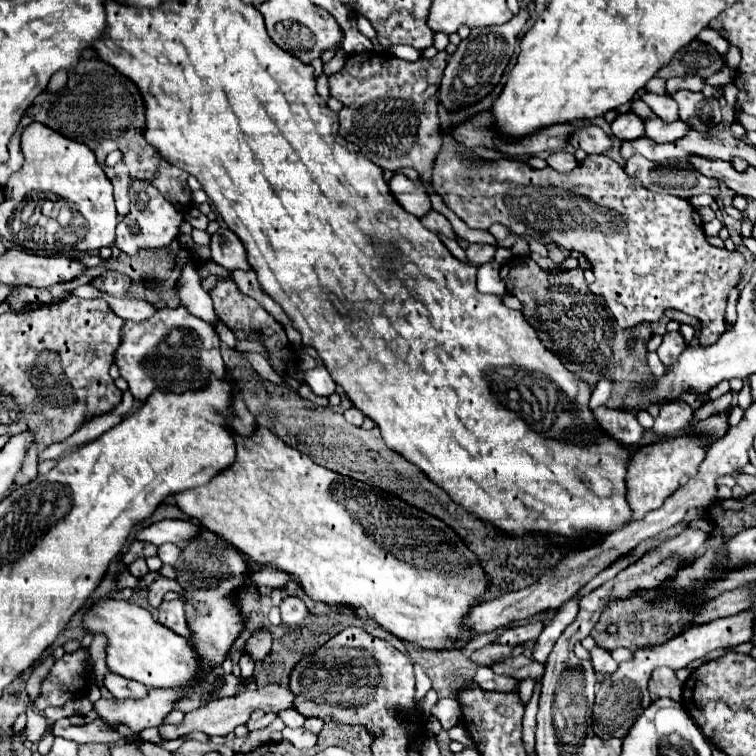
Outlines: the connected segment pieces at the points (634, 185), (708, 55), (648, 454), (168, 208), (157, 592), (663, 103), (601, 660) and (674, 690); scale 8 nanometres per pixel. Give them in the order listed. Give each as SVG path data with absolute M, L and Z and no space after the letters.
M441 150L435 158L431 184L435 194L439 194L469 228L487 230L491 224L501 222L515 236L537 238L539 234L545 234L559 246L581 252L591 262L591 270L595 274L595 282L589 284L591 292L605 298L621 328L633 328L641 322L657 322L665 308L675 308L699 318L699 344L702 346L711 346L725 332L723 318L727 294L739 286L743 278L743 254L737 250L729 252L727 248L721 250L709 246L703 234L703 220L687 200L645 190L639 180L627 176L625 170L609 156L587 156L575 170L561 174L549 166L535 170L527 162L519 160L469 160Z
M693 40L691 44L687 44L687 48L679 50L675 54L675 60L671 60L671 64L665 64L657 72L657 76L665 80L673 76L687 76L687 74L707 78L715 74L721 66L723 66L723 56L715 48L699 40Z
M691 434L691 436L675 436L665 442L649 444L639 448L631 456L631 464L627 466L627 502L631 506L631 522L641 520L647 512L663 506L663 502L679 488L679 480L683 476L693 478L697 474L699 464L703 462L703 456L707 452L703 436Z
M133 180L129 200L131 200L129 214L123 216L121 222L117 224L115 244L119 246L121 252L137 254L139 248L163 248L163 246L169 246L177 238L179 226L183 222L183 212L177 210L171 202L167 202L155 186Z
M157 576L157 578L151 582L151 586L149 586L149 594L147 594L147 602L149 602L149 606L151 606L151 608L157 608L157 606L161 604L165 592L169 592L169 590L177 592L179 596L183 596L183 590L181 590L181 586L179 586L175 580Z
M641 92L639 98L643 102L647 102L647 106L663 120L663 122L675 122L679 120L679 114L677 114L677 104L675 100L671 100L669 96L655 96L655 94L647 94L647 92Z
M599 646L591 648L589 650L591 654L591 660L593 660L593 666L595 666L595 672L597 676L603 676L603 674L613 674L617 670L617 662L611 658L611 654Z
M657 668L649 680L649 692L659 698L667 696L673 700L681 700L683 684L677 680L677 676L671 668Z

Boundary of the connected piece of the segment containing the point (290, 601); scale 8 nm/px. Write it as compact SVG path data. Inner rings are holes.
M295 596L285 598L279 604L279 610L281 610L281 618L283 618L285 624L301 624L307 618L307 614L309 614L309 610L303 604L303 600L295 598Z

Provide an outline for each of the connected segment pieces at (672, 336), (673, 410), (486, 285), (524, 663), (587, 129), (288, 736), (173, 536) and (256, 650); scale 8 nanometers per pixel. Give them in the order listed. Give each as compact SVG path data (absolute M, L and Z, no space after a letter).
M665 332L663 342L657 348L657 354L665 366L671 366L671 364L675 364L675 358L683 350L685 350L685 342L683 342L681 332Z
M683 400L667 402L667 404L661 406L659 418L655 418L653 432L657 432L657 434L667 434L667 436L675 436L675 434L681 432L683 428L687 428L691 420L693 420L693 410L691 410L691 406L687 406Z
M495 260L479 266L477 288L483 294L495 294L495 296L503 296L505 294L505 282L499 276L499 264Z
M513 656L513 658L507 658L499 664L493 666L493 670L497 674L507 674L515 680L523 680L523 678L537 678L543 674L543 664L527 658L527 656Z
M585 124L571 134L569 144L573 148L583 148L587 154L603 154L611 148L611 138L593 124Z
M285 728L281 734L285 740L289 740L299 750L307 750L317 744L317 736L309 732L307 728Z
M161 520L161 522L155 522L147 528L141 528L135 534L135 540L149 542L155 546L161 546L165 542L183 544L183 542L199 536L199 534L201 534L201 530L197 524L191 524L185 520Z
M265 630L255 632L255 634L249 638L249 642L247 642L249 654L251 654L253 658L263 658L263 656L267 656L269 650L271 650L271 640L273 640L273 638L271 638L269 632L265 632Z

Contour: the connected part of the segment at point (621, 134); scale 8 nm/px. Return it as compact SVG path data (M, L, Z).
M631 112L619 114L613 122L611 122L611 134L619 140L637 140L639 136L645 134L643 128L643 120L639 116L633 116Z

